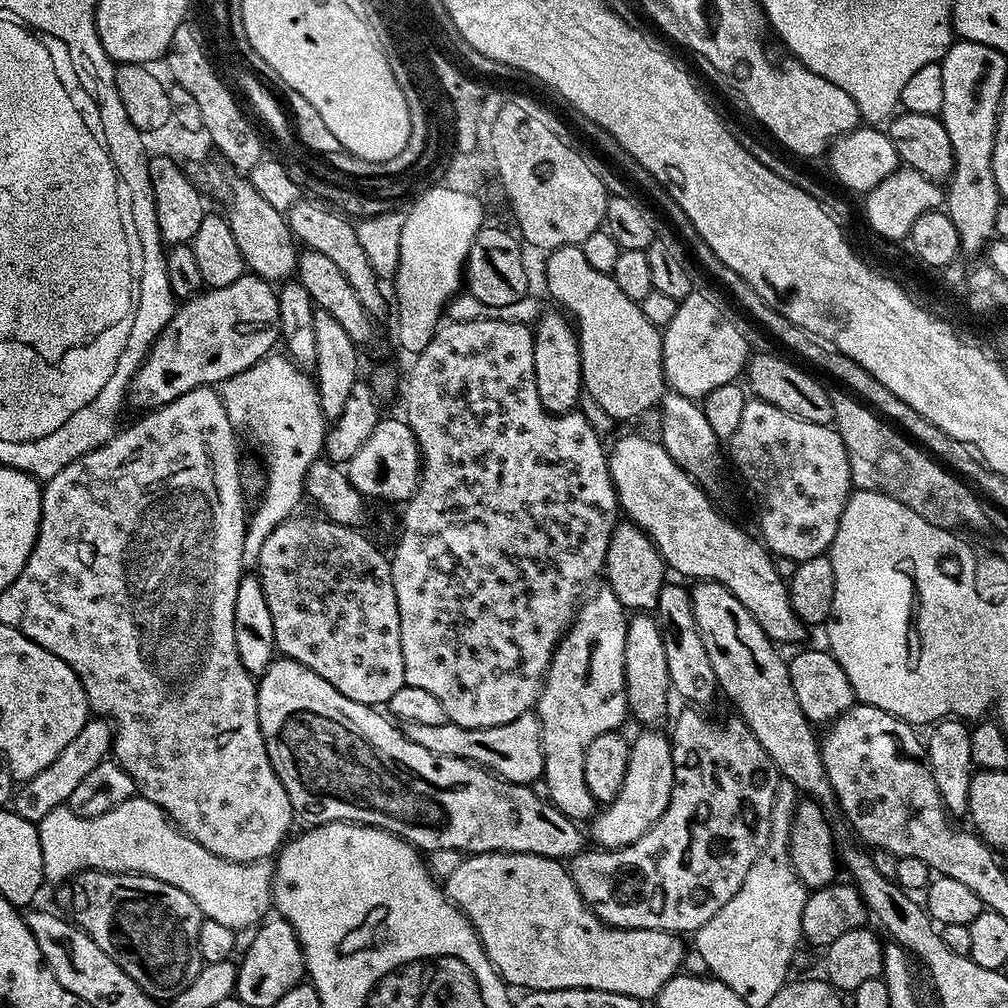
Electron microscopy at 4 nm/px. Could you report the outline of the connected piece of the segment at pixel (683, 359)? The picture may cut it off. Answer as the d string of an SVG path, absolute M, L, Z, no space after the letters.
M694 290L686 299L679 301L678 314L662 329L662 366L667 387L671 391L703 398L710 390L718 386L726 386L737 379L736 375L745 371L750 355L748 340L740 333L740 328L708 296L703 296L700 290Z

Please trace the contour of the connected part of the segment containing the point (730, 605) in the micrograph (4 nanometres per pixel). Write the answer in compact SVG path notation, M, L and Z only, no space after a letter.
M702 580L693 583L690 591L694 622L698 626L698 634L702 634L702 646L706 646L706 655L710 658L710 666L714 666L716 682L722 696L736 707L733 708L735 715L744 720L746 726L750 726L754 738L762 742L762 750L770 754L781 777L789 779L807 799L816 801L825 813L835 813L838 808L836 795L822 762L820 742L817 733L812 733L814 728L806 714L802 714L802 706L798 706L798 694L794 694L785 657L780 657L781 649L766 635L762 626L758 626L754 614L750 614L750 610L746 610L746 606L742 606L742 602L738 602L738 598L734 598L734 594L726 590L726 586L713 580Z

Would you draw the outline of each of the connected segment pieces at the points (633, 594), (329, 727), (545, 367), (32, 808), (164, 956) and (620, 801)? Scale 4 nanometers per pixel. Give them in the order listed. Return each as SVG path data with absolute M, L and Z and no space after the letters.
M631 522L617 523L610 534L610 546L606 550L603 575L608 576L607 587L622 602L625 610L636 614L648 614L656 607L656 599L666 583L666 565L656 543L644 529Z
M287 658L273 660L272 665L258 678L256 701L258 702L258 722L262 730L262 738L266 742L266 754L270 758L270 766L274 770L274 774L278 774L278 782L282 782L282 786L290 798L293 813L299 819L301 816L305 820L303 822L305 825L315 826L330 822L369 824L375 828L393 832L396 836L401 836L404 841L413 844L417 850L424 854L436 850L456 850L463 854L525 852L535 856L548 856L551 860L563 861L565 858L577 856L580 852L585 851L584 836L580 833L581 825L577 821L571 820L566 814L562 814L550 802L545 803L543 799L540 801L532 793L533 789L529 785L512 784L508 780L502 779L501 776L497 776L496 773L489 772L488 769L472 763L471 760L450 758L446 754L434 754L430 750L425 750L423 746L418 746L418 742L410 742L410 738L406 738L403 731L383 711L377 710L373 705L354 702L350 698L346 698L338 690L334 690L334 686L330 686L330 682L326 682L326 678L322 678L318 674L314 674L314 670L302 666L302 662L294 662Z
M545 311L534 326L535 382L543 408L552 415L564 415L577 407L584 387L579 337L571 321L563 313L556 312Z
M89 718L86 726L82 726L82 730L78 730L76 737L67 744L66 750L62 750L62 754L58 754L58 758L54 758L54 762L50 762L50 766L42 770L42 774L34 774L34 778L23 781L15 789L11 811L27 820L39 822L46 818L46 814L50 814L50 810L65 807L74 790L85 781L85 777L88 777L99 763L109 759L113 735L114 728L109 721Z
M77 872L68 888L68 912L73 924L81 928L95 944L102 946L134 982L145 989L155 1000L164 1002L173 994L186 990L198 970L204 968L204 959L198 946L198 932L202 930L205 913L196 905L187 888L170 886L158 878L127 872Z
M644 730L637 740L631 741L622 790L618 790L618 798L614 798L614 802L591 821L592 836L600 843L597 845L601 849L625 848L627 844L642 838L642 834L646 834L646 830L658 822L670 802L674 782L672 741L665 733L663 736L656 731L660 730Z

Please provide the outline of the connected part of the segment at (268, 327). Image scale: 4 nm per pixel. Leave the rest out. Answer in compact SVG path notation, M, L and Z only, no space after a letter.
M246 274L238 278L238 282L230 282L230 286L201 290L177 307L166 330L156 339L148 357L133 374L132 383L128 385L127 403L136 408L144 408L140 410L151 410L166 406L174 402L174 398L182 398L182 394L195 388L219 386L225 380L242 374L247 368L253 368L275 349L272 348L275 344L277 347L280 339L278 298L273 285L261 276Z

